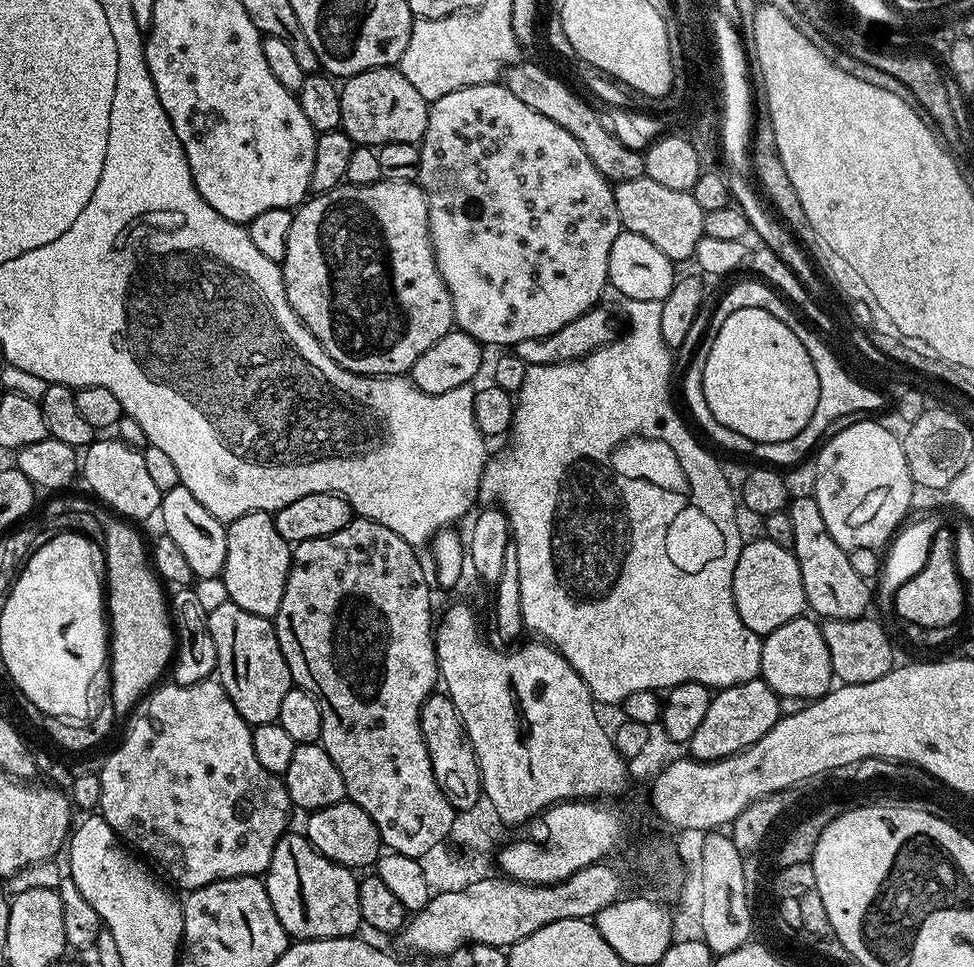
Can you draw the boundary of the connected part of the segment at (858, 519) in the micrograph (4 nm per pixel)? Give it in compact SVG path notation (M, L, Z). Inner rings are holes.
M860 418L852 423L856 422L842 429L837 436L829 435L815 453L814 495L826 521L826 530L830 530L830 538L834 538L838 546L846 550L880 550L896 536L905 523L904 515L910 512L912 475L899 435L875 424L872 418Z

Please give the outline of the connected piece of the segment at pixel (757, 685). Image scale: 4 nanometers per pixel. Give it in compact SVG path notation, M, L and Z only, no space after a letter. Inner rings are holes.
M763 678L719 689L712 697L710 710L706 710L706 718L702 718L698 730L694 730L687 742L687 755L694 760L724 760L746 750L780 720L780 704L781 697Z

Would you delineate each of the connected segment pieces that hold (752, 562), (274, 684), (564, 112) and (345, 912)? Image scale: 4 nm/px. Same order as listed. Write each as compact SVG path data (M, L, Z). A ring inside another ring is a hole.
M757 538L743 545L734 566L732 583L734 606L746 626L763 638L769 636L778 626L786 626L794 618L805 615L806 601L802 574L798 562L789 549L774 546L774 542Z
M231 602L223 603L208 614L208 629L216 647L215 675L230 702L234 702L234 710L248 725L275 724L280 718L282 698L294 687L290 666L286 666L282 646L278 646L276 625L267 616L250 614L250 610Z
M517 62L505 71L502 80L517 98L522 98L530 110L538 110L538 114L546 114L550 122L558 122L562 130L570 130L574 138L578 138L582 150L586 150L586 158L594 162L596 169L609 182L633 180L644 175L643 151L627 148L607 123L600 121L600 116L580 96L575 96L558 77L547 72L540 64L524 64Z
M292 830L280 837L274 846L274 854L270 858L270 866L266 873L266 887L270 894L270 902L274 906L274 914L278 914L278 922L282 922L289 937L297 941L333 940L339 936L353 935L357 931L355 928L359 929L362 924L358 910L357 873L326 858L310 843L307 836L296 832Z

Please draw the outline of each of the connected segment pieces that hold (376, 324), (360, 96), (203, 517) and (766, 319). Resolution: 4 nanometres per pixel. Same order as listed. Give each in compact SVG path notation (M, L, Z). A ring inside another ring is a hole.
M381 179L377 184L339 184L334 190L321 192L305 199L292 212L290 222L290 234L286 238L286 254L282 261L284 273L284 289L290 306L298 314L298 318L318 338L318 342L334 358L338 366L342 366L348 372L356 372L360 376L398 376L407 373L430 350L430 346L437 344L441 338L453 331L452 299L450 290L446 290L446 282L442 282L442 274L438 274L436 259L432 253L432 240L428 236L428 199L419 183L407 180Z
M399 67L375 68L347 77L340 88L340 105L342 106L340 128L352 139L353 145L379 146L390 142L419 144L426 134L429 101L424 100L422 94L418 94L418 90L410 86L410 82L406 82Z
M182 486L175 487L168 488L161 498L158 520L164 523L163 535L170 537L178 545L178 550L182 550L186 562L190 562L193 577L212 580L216 576L217 579L223 573L226 562L228 534L225 525L214 518L214 514L210 514L210 510L206 510L198 498L194 498L190 490Z
M760 309L737 310L723 322L710 346L710 354L706 354L702 390L706 394L710 414L714 414L722 426L738 430L738 434L756 444L773 444L794 438L808 425L814 414L814 406L818 406L818 374L814 370L814 362L810 362L806 347L785 322Z

